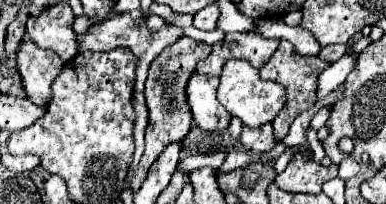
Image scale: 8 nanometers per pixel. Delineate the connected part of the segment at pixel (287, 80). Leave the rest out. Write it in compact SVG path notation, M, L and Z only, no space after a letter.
M280 40L280 46L272 54L272 60L260 68L260 78L262 80L272 80L272 82L278 82L278 84L282 84L286 88L286 104L280 110L280 114L276 116L276 120L272 122L272 126L274 126L274 138L278 142L286 138L286 134L288 134L290 124L294 122L294 118L300 112L304 112L310 106L314 106L314 102L316 102L316 94L314 94L316 92L316 78L318 78L318 74L326 66L328 66L328 62L322 62L318 56L316 58L298 58L298 54L294 52L292 44L286 42L286 40Z

